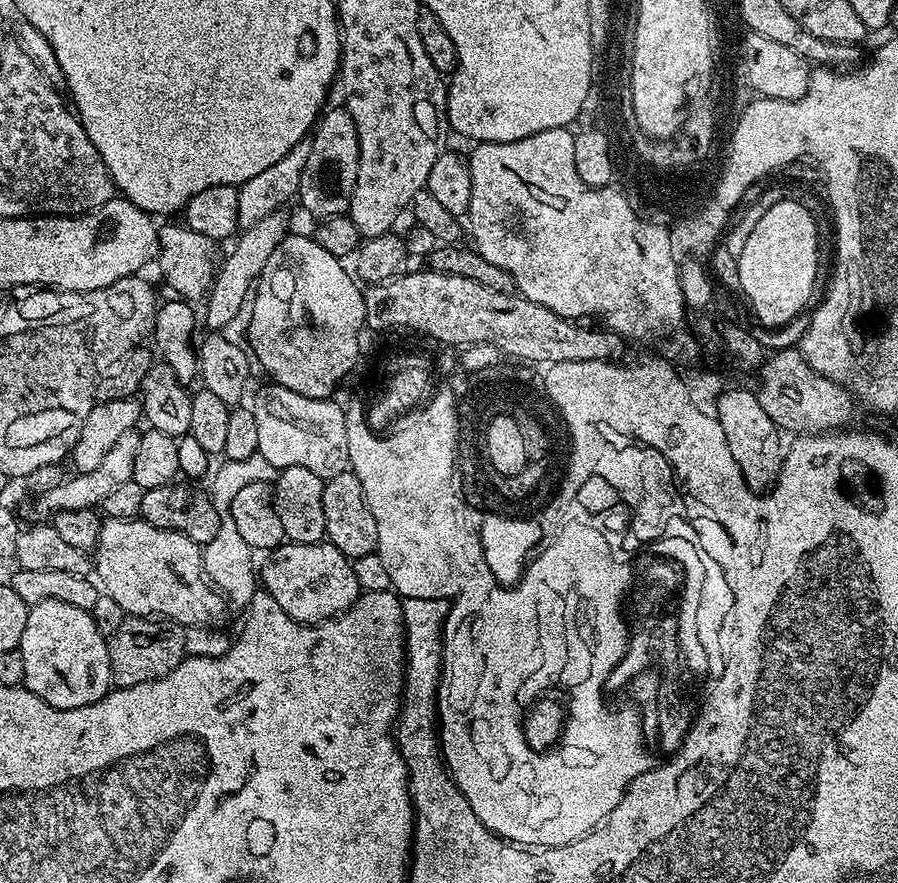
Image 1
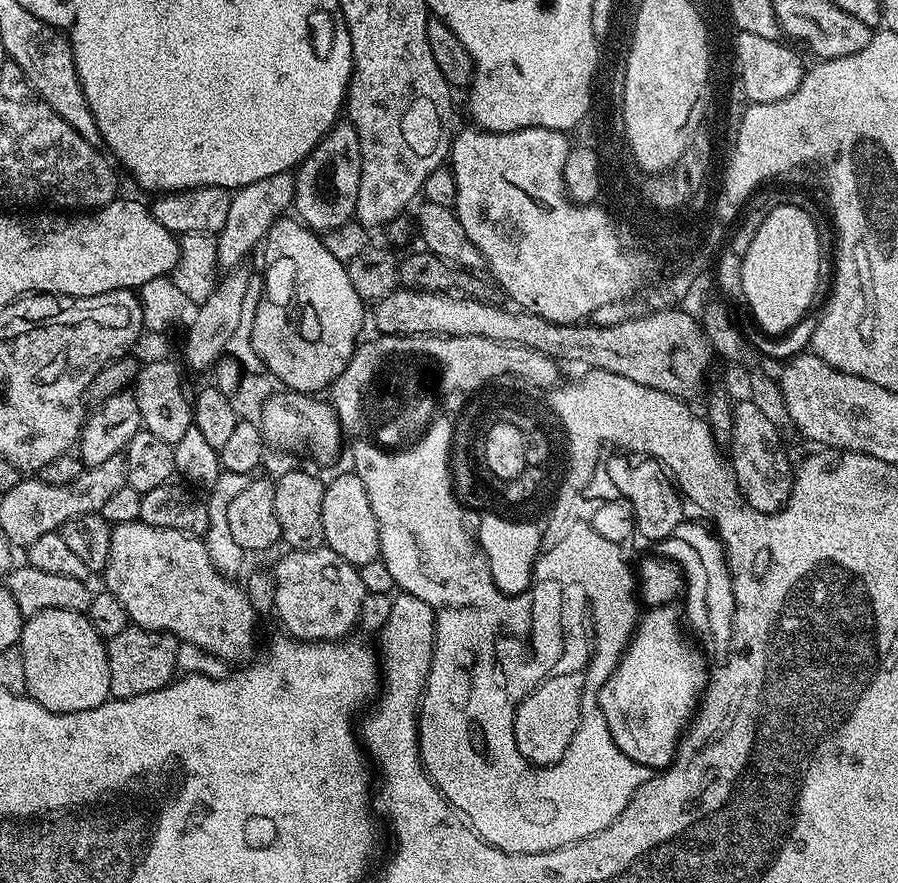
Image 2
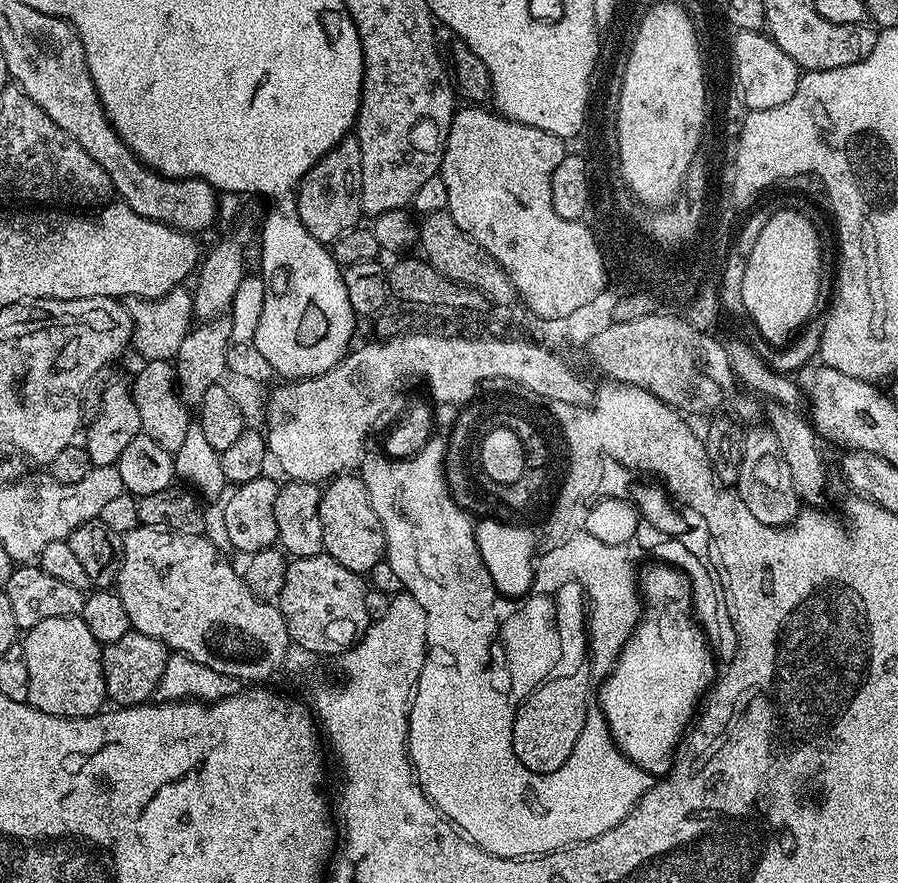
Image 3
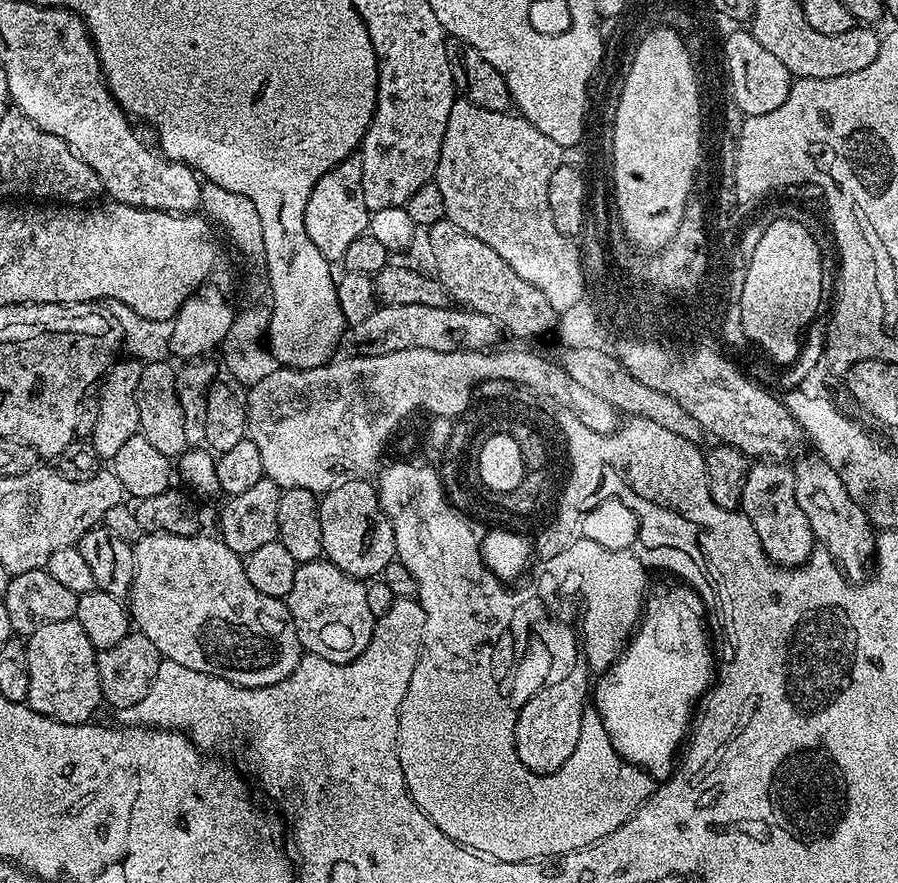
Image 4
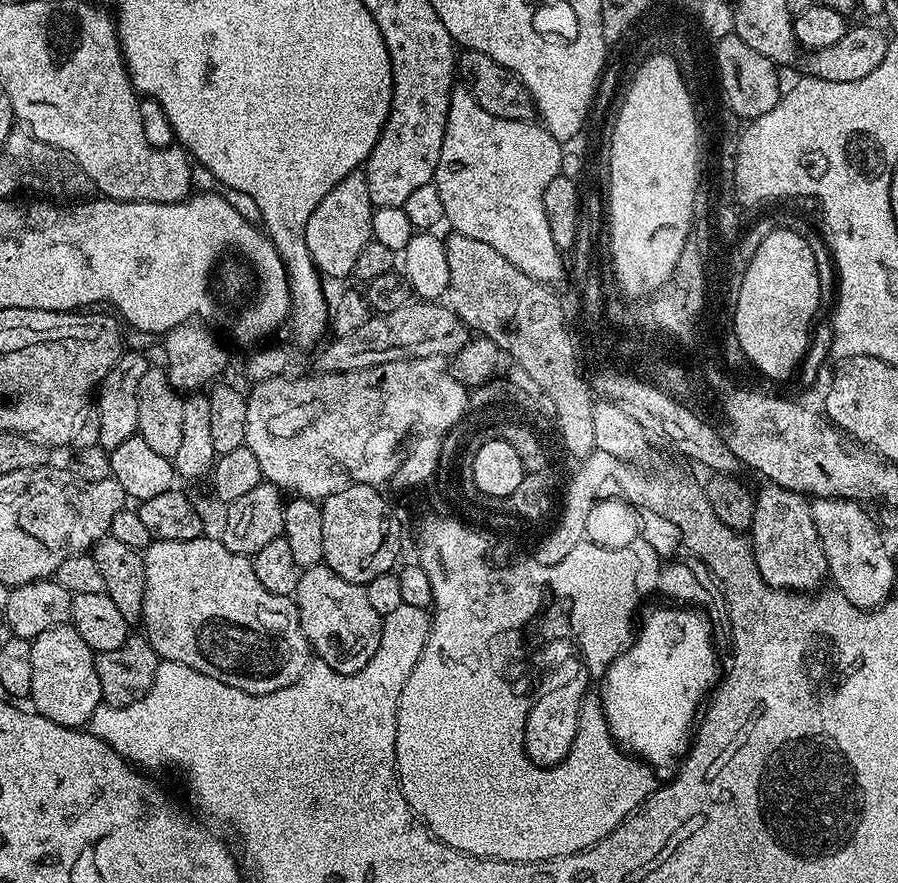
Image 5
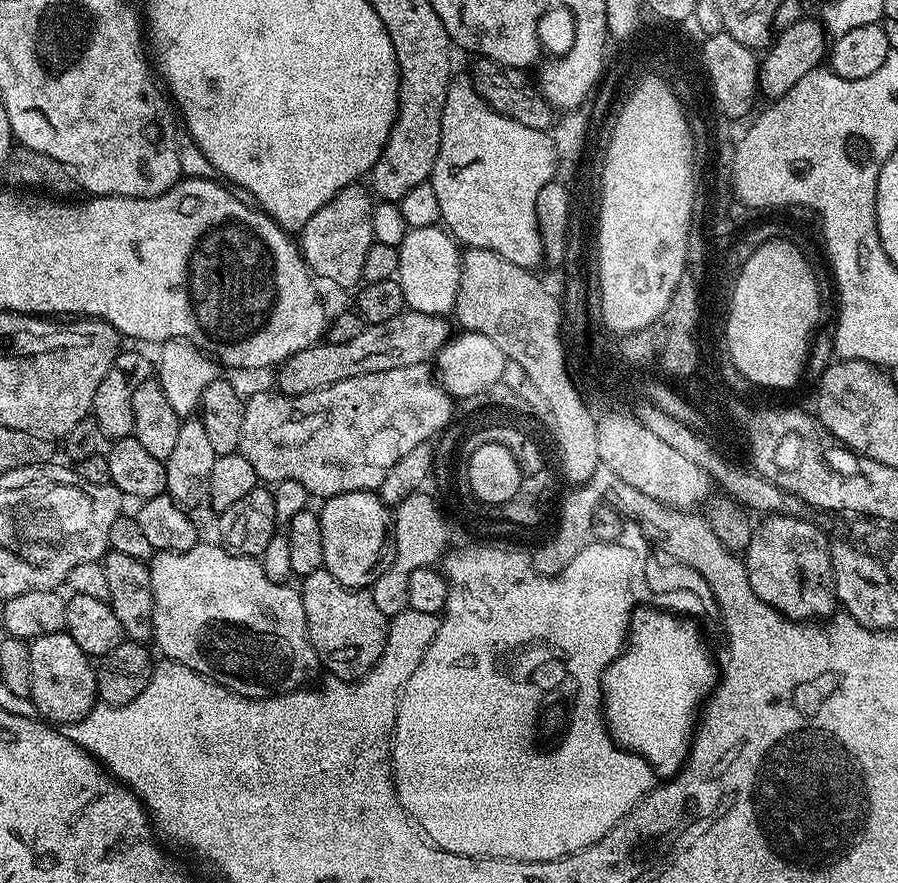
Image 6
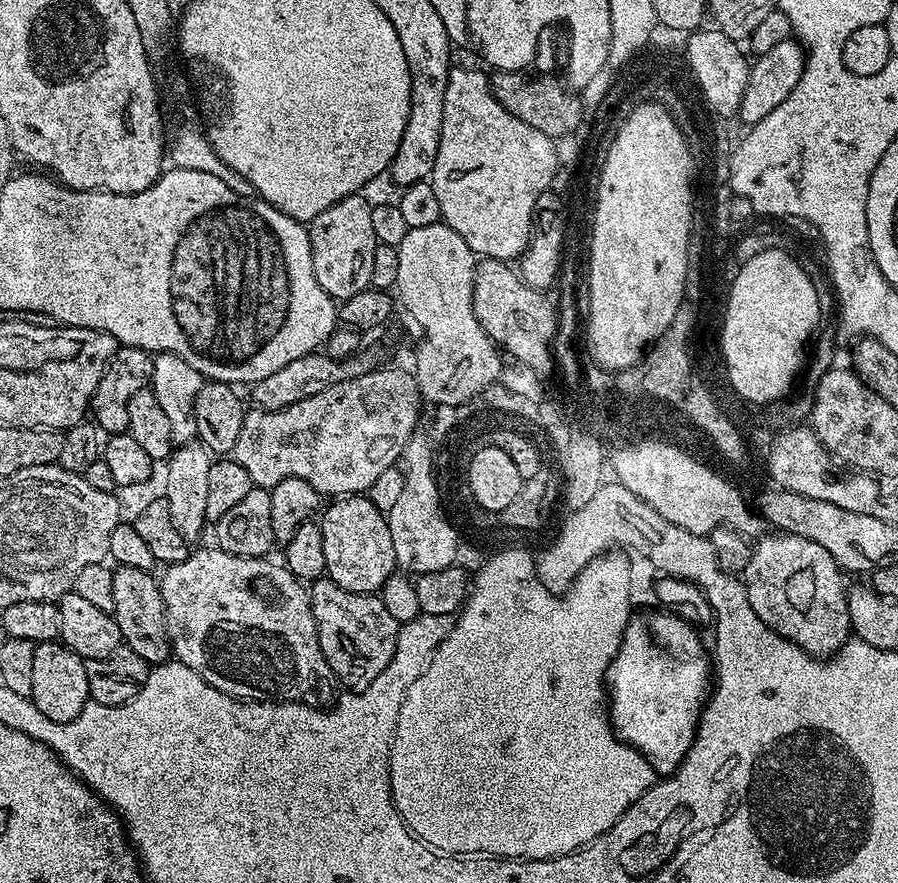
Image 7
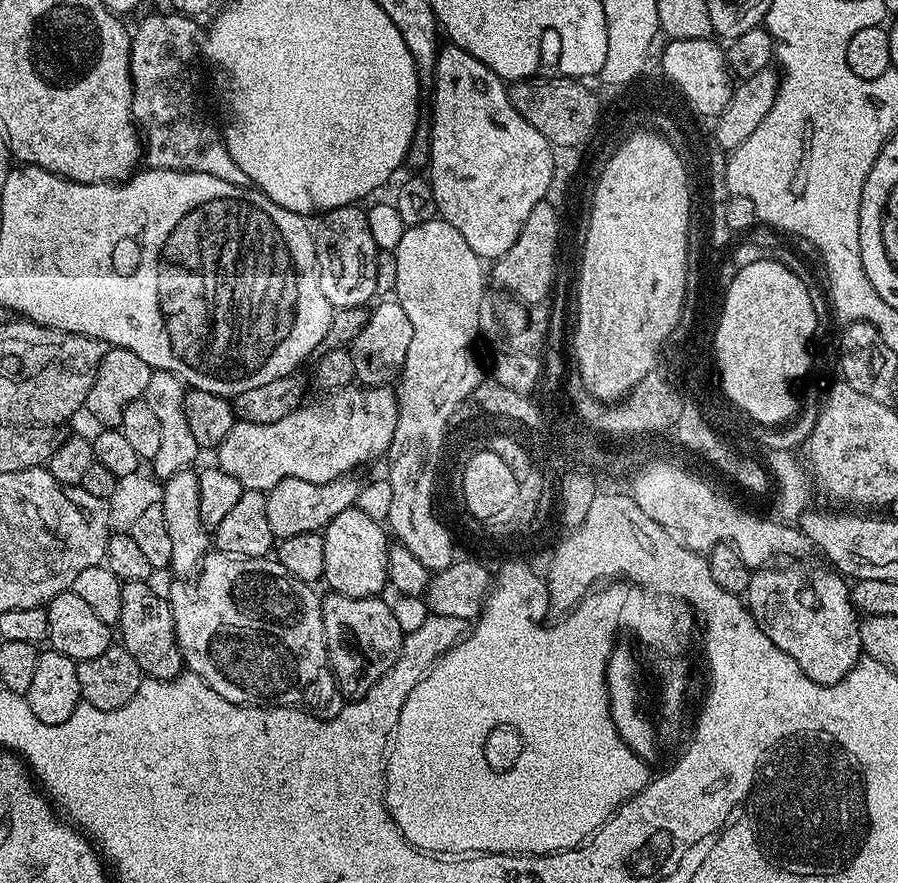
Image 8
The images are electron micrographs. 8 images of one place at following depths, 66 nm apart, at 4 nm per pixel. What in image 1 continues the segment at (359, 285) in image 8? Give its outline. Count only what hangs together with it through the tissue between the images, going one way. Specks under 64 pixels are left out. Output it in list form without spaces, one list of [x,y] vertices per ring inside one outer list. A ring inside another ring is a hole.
[[[328,106],[321,111],[310,133],[310,158],[306,158],[306,166],[302,170],[298,204],[315,218],[345,215],[358,176],[358,130],[347,107],[339,107]]]

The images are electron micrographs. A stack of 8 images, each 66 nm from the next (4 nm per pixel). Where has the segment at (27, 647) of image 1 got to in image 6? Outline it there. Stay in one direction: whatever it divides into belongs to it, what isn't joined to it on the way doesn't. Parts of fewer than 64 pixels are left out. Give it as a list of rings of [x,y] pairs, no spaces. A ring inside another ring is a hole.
[[[66,630],[33,640],[29,643],[28,649],[32,676],[30,699],[37,713],[45,721],[56,726],[77,724],[98,703],[96,669],[93,661],[82,650],[82,646],[78,646],[78,642],[70,638]]]

